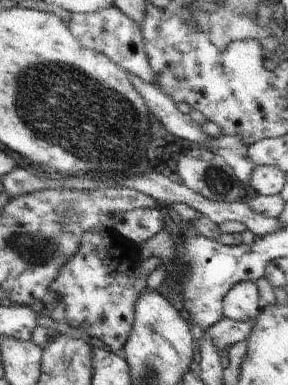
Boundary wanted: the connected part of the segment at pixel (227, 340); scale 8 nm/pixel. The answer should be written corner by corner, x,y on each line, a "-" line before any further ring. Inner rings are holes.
248,318
248,320
242,320
242,322
220,320
218,324
210,326
206,332
212,336
212,344
216,348
220,348
222,352
226,352
232,344
246,342
246,338
250,336
254,324
256,324
256,318

